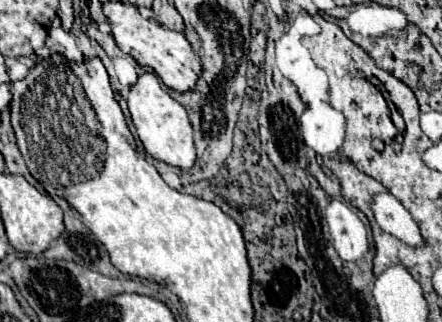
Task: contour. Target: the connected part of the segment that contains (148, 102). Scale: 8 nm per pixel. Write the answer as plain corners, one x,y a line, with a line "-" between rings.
145,72
139,76
137,84
129,92
127,104
129,104
131,120
137,128
139,140
143,142
143,148
147,154
151,154
155,160
161,160
169,166
177,166
181,170
189,170
195,164
193,130
191,130
187,112
179,102
175,102
165,92
165,88
161,86
161,80
155,74

